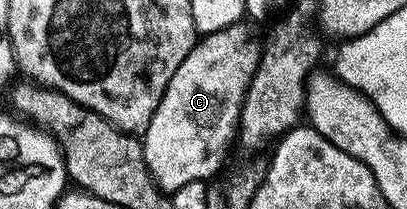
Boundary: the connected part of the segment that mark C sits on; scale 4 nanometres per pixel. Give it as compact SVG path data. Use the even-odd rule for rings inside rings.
M231 23L226 29L207 32L192 46L190 53L186 53L186 61L182 61L182 65L178 65L174 72L174 77L170 77L170 85L166 85L162 101L158 109L154 109L154 117L150 117L150 125L142 133L144 160L148 171L156 186L165 193L173 193L182 185L208 181L221 174L220 166L228 155L228 146L232 139L234 143L238 135L240 114L244 108L248 86L260 64L261 40L252 36L246 23Z

